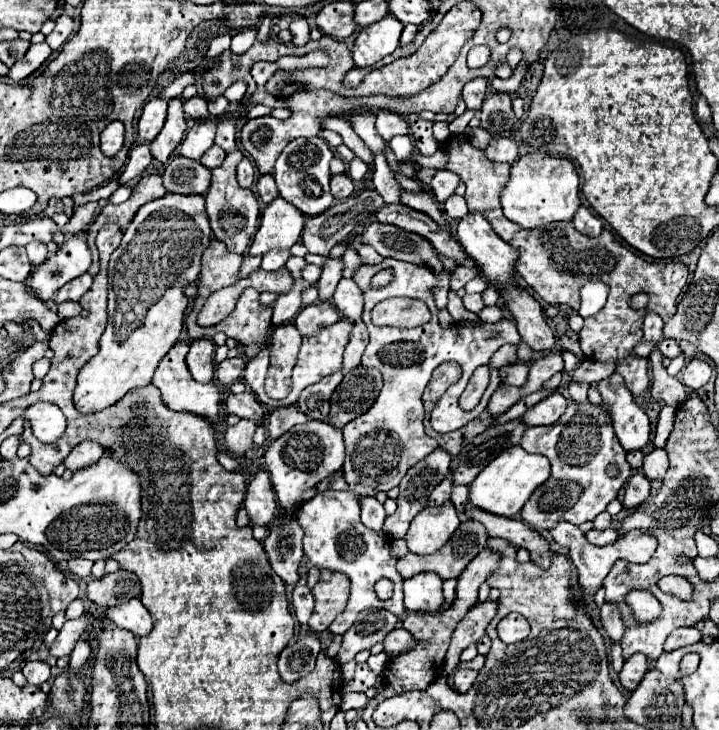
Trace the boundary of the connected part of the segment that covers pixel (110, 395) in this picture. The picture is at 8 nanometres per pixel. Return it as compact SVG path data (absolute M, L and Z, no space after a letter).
M168 193L138 209L120 247L110 257L108 325L100 337L100 351L80 369L76 379L74 405L80 413L102 411L130 389L152 381L160 359L182 333L188 307L184 285L198 279L200 259L210 239L212 229L200 195Z

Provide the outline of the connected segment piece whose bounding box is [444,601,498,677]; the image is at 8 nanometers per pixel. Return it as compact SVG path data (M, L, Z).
M484 601L484 603L478 603L476 607L472 607L466 617L458 623L454 635L452 635L452 643L450 643L450 649L446 653L446 661L444 661L444 673L446 677L450 673L456 671L458 667L458 657L460 653L472 645L472 643L478 643L478 639L484 635L488 623L492 621L492 617L496 615L496 609L498 609L498 601Z

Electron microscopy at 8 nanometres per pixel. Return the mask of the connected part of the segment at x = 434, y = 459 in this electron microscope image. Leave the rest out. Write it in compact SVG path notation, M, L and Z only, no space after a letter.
M436 449L426 459L408 469L408 473L402 477L398 485L398 509L394 515L386 517L382 529L384 535L388 535L388 539L400 539L406 535L414 515L426 507L432 489L448 475L450 461L452 457L444 449Z

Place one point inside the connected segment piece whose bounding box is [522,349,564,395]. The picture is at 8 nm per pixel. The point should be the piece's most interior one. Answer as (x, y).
(545, 366)

